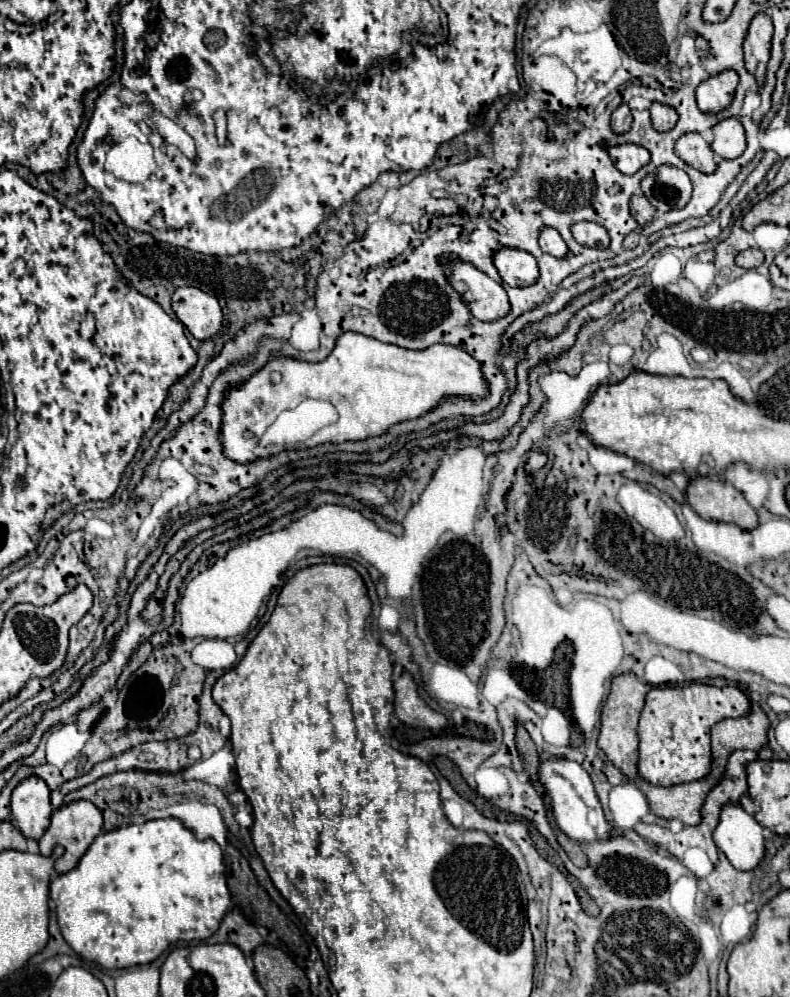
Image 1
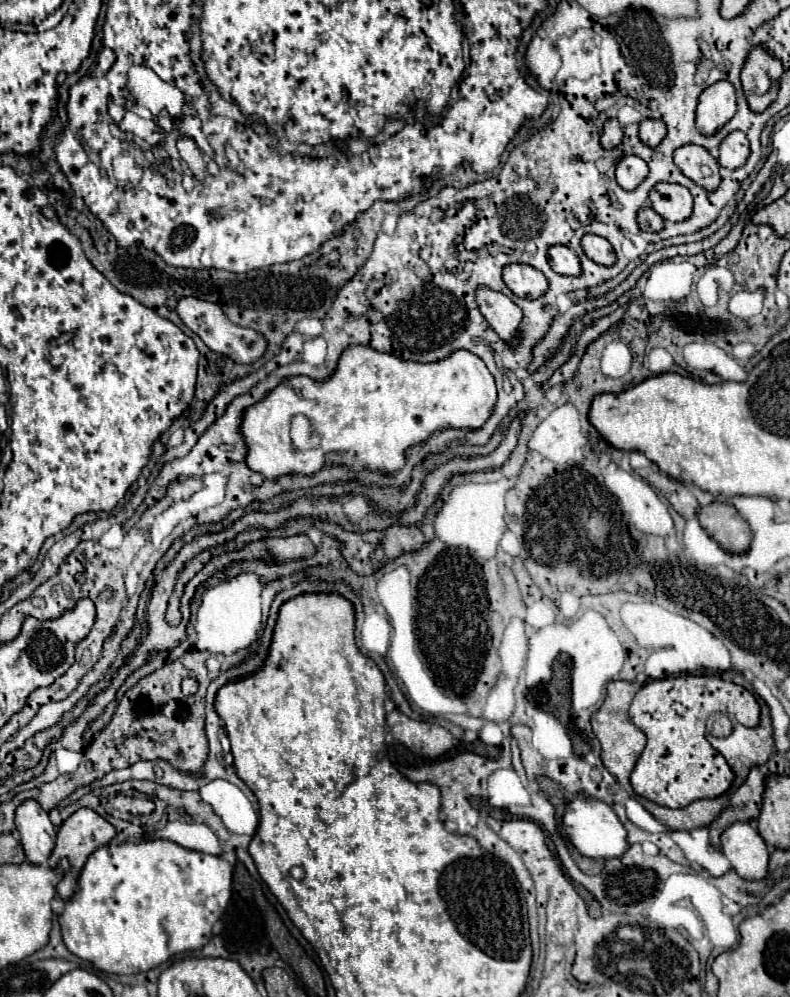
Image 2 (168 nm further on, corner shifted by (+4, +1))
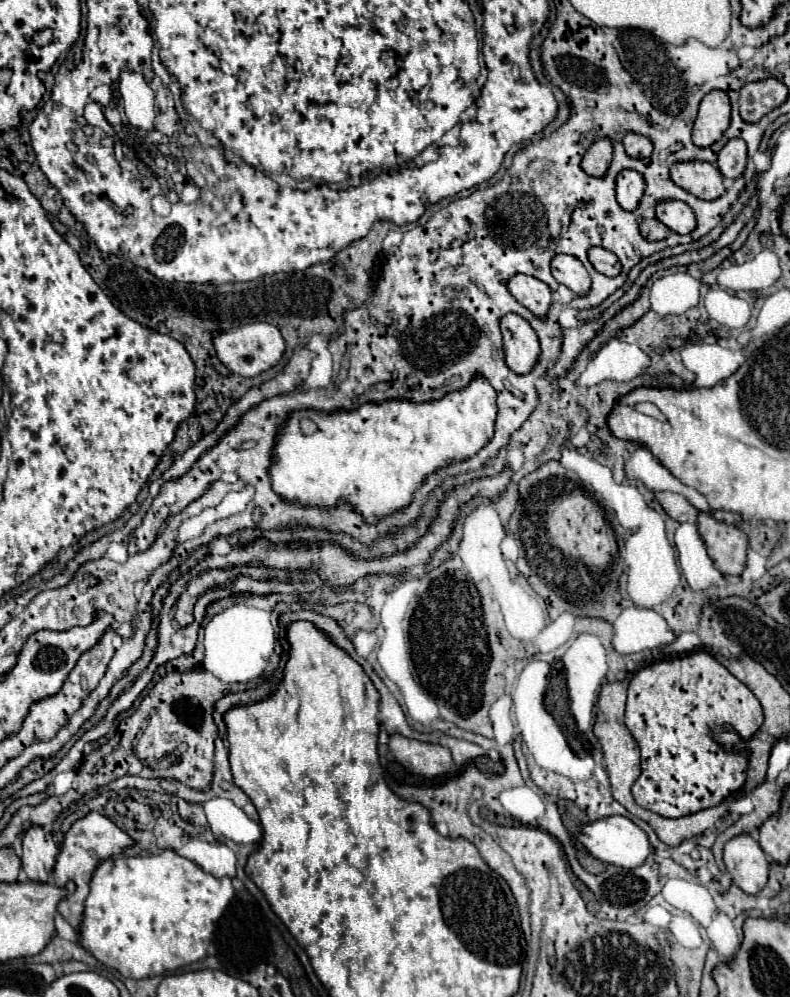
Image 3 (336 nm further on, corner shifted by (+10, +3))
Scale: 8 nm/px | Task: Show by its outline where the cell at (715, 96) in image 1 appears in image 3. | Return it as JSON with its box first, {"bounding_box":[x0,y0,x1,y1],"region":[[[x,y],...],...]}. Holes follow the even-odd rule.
{"bounding_box":[693,91,731,147],"region":[[[709,91],[701,105],[693,125],[693,143],[697,147],[709,147],[717,139],[721,139],[723,131],[729,127],[731,103],[725,91]]]}

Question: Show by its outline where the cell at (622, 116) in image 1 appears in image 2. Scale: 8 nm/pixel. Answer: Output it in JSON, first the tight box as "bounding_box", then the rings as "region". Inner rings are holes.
{"bounding_box":[601,119,623,149],"region":[[[609,119],[603,127],[603,135],[601,135],[601,147],[603,149],[613,149],[617,145],[621,145],[623,139],[623,131],[617,123],[617,119]]]}

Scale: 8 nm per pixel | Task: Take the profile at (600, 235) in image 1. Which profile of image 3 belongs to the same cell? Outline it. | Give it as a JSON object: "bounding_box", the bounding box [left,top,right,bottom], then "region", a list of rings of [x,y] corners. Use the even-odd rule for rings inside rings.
{"bounding_box":[589,247,621,277],"region":[[[591,247],[589,249],[589,261],[599,273],[609,275],[609,277],[613,277],[613,275],[617,275],[621,271],[621,263],[619,263],[617,255],[603,249],[603,247]]]}

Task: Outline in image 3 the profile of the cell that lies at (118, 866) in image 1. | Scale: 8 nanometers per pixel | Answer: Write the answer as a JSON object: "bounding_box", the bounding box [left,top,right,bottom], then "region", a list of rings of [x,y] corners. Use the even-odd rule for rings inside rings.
{"bounding_box":[77,849,233,979],"region":[[[163,849],[157,855],[135,857],[109,857],[97,865],[89,881],[87,917],[83,909],[83,921],[77,929],[79,945],[89,951],[103,965],[119,971],[123,977],[145,979],[151,975],[163,975],[183,965],[195,963],[207,955],[207,945],[213,935],[215,923],[223,915],[225,907],[233,899],[233,885],[229,877],[213,877],[205,873],[193,861],[177,855],[173,849]]]}

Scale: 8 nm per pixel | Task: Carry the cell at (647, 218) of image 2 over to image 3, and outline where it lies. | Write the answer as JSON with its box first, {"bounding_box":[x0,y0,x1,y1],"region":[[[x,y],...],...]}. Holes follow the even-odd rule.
{"bounding_box":[641,219,667,241],"region":[[[643,219],[641,221],[641,235],[647,239],[647,241],[659,241],[659,239],[665,239],[667,237],[667,227],[663,227],[663,223],[659,223],[659,219]]]}

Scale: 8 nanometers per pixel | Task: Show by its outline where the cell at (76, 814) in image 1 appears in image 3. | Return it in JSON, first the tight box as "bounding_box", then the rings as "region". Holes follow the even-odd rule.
{"bounding_box":[53,811,133,929],"region":[[[89,811],[85,817],[77,819],[71,829],[67,831],[65,839],[63,839],[63,845],[61,845],[61,851],[57,855],[57,863],[53,867],[53,879],[55,883],[59,885],[65,885],[69,879],[75,881],[77,889],[73,893],[69,893],[65,899],[59,901],[59,913],[67,919],[67,923],[77,929],[79,923],[81,923],[81,913],[83,913],[83,901],[87,897],[87,891],[89,891],[89,879],[91,879],[91,873],[93,869],[107,857],[111,855],[119,855],[125,847],[133,845],[133,839],[129,835],[125,835],[113,821],[109,821],[105,815],[99,815],[95,811]]]}

